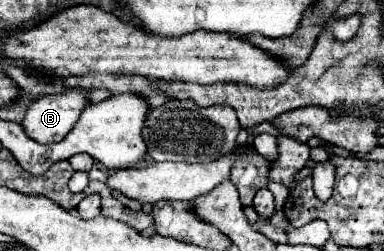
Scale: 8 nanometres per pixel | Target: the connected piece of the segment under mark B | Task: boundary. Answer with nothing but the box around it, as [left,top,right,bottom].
[23,89,91,143]

